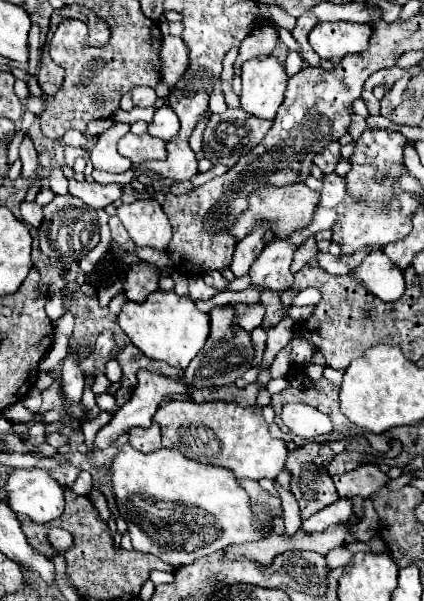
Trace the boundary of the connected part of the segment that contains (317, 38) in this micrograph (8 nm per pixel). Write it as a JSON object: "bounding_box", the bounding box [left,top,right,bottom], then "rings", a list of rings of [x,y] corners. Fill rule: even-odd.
{"bounding_box":[309,23,373,61],"rings":[[[317,23],[309,33],[309,43],[321,59],[341,61],[349,53],[361,53],[369,45],[373,29],[365,23]]]}

